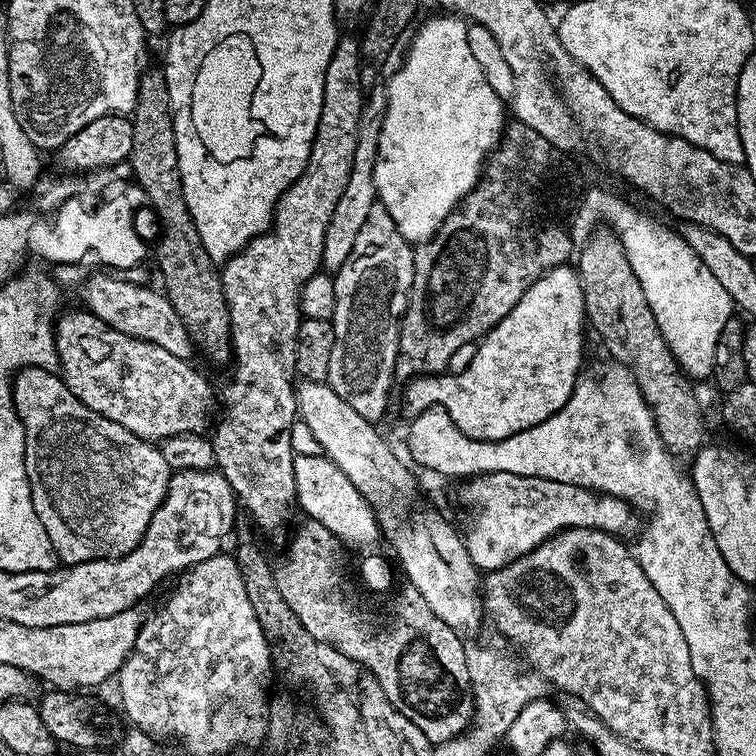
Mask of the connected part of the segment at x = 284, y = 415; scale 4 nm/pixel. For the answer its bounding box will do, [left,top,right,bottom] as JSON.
[210,39,366,532]

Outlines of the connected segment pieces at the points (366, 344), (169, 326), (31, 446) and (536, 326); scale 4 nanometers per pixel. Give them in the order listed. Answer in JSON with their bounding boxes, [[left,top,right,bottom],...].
[[326,202,414,422],[83,274,194,361],[12,368,173,565],[404,266,586,440]]

